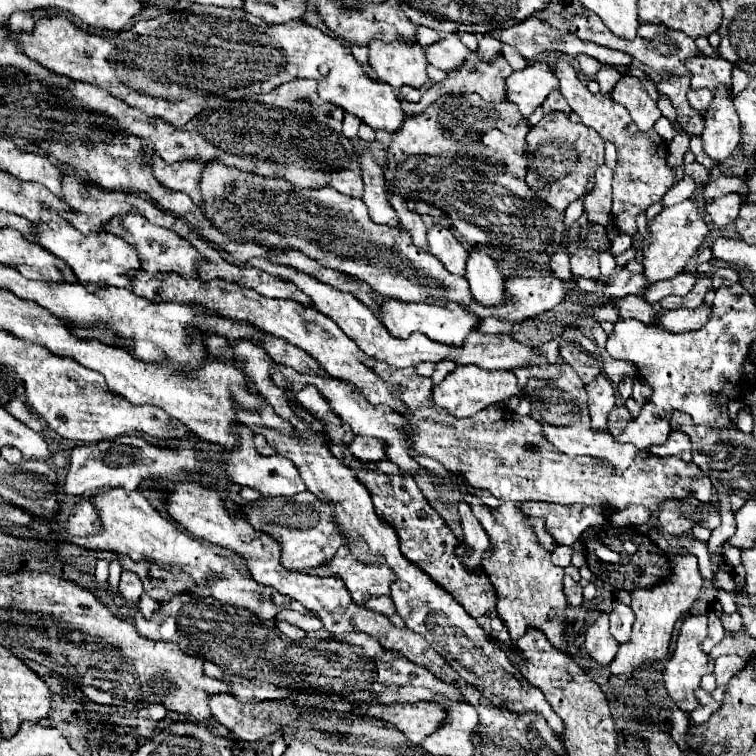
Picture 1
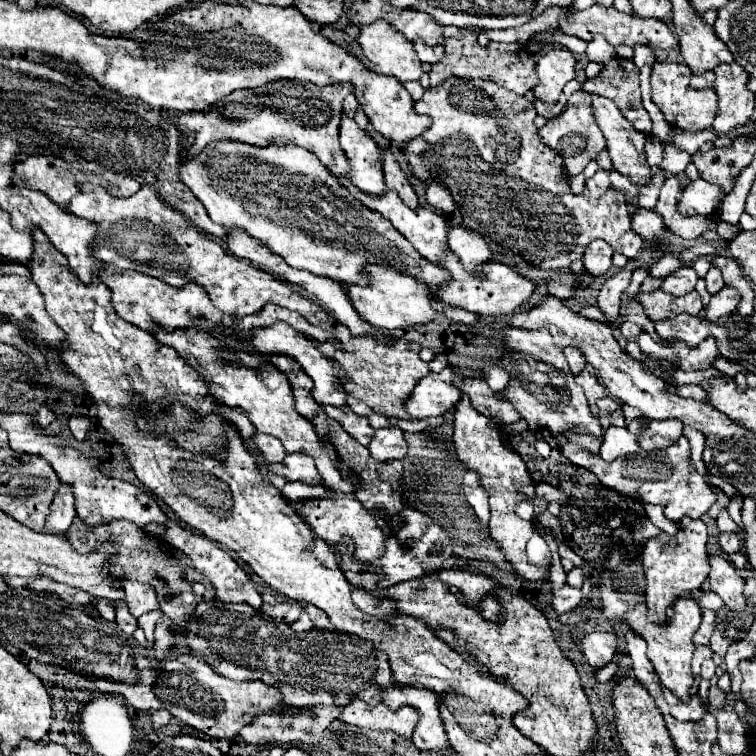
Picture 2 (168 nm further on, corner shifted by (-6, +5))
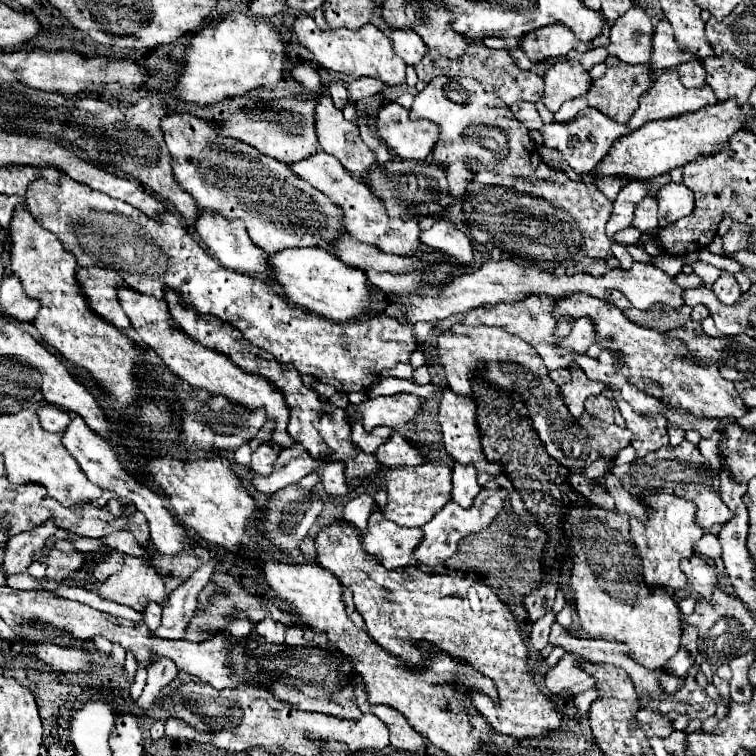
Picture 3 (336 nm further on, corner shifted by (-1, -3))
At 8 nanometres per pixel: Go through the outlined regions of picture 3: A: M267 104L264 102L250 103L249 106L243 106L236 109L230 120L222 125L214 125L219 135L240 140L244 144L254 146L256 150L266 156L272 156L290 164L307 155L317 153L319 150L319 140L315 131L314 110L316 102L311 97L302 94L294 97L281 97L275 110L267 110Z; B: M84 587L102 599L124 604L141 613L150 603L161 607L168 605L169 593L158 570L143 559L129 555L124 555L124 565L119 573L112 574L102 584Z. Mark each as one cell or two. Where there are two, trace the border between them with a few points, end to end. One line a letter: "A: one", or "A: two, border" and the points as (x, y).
A: one
B: one

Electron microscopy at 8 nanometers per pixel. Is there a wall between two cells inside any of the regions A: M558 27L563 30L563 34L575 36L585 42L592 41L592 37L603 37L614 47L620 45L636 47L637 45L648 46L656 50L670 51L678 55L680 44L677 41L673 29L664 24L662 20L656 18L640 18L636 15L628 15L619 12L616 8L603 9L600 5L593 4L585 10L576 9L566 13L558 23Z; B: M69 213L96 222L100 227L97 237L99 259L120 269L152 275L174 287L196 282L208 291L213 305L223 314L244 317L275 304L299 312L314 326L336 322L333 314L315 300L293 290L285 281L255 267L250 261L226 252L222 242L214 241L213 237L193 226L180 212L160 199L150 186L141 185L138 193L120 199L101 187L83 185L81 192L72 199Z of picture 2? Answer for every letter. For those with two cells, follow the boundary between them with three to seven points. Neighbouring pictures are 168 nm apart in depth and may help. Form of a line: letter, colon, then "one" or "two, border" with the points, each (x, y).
A: one
B: one

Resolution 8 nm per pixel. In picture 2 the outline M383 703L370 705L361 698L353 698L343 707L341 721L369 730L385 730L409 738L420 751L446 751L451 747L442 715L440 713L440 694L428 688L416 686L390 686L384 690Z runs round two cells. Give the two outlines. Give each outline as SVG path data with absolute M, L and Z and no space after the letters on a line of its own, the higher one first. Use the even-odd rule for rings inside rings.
M395 685L384 690L382 696L390 709L407 705L419 711L420 720L411 738L418 750L446 751L451 747L440 713L440 694L428 688Z
M353 698L346 707L343 707L340 719L344 723L363 729L391 730L405 739L411 739L420 715L412 706L402 705L393 710L384 703L370 705L361 698Z

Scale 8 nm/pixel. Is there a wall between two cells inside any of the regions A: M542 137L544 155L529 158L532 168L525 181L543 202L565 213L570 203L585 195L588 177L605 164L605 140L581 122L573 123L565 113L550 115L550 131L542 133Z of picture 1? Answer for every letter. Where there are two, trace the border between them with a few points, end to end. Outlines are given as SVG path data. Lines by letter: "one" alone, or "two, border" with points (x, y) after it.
A: one

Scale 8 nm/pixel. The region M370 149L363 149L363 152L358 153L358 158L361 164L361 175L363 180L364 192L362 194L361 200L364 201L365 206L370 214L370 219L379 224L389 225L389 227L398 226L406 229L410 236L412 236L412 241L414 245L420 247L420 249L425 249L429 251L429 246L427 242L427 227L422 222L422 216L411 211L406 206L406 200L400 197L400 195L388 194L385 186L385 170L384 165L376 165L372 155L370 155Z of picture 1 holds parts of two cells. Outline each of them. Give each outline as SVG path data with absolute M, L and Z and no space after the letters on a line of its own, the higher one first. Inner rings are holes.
M363 149L363 152L358 153L364 188L361 200L364 201L372 221L397 228L399 217L389 201L384 165L376 165L368 152L371 152L370 149Z
M389 194L389 201L399 217L399 227L406 229L410 233L414 245L429 251L426 237L427 227L422 222L422 216L415 213L414 210L408 209L406 200L400 195Z

